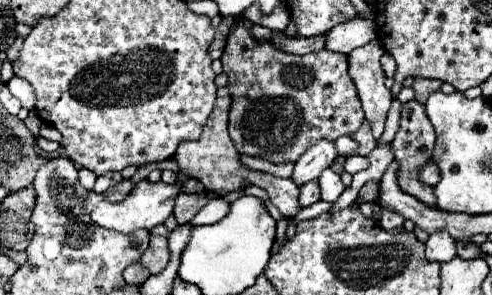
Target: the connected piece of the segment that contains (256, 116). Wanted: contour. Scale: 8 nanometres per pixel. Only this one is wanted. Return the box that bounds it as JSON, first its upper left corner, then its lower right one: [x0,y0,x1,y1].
[221,18,363,164]

